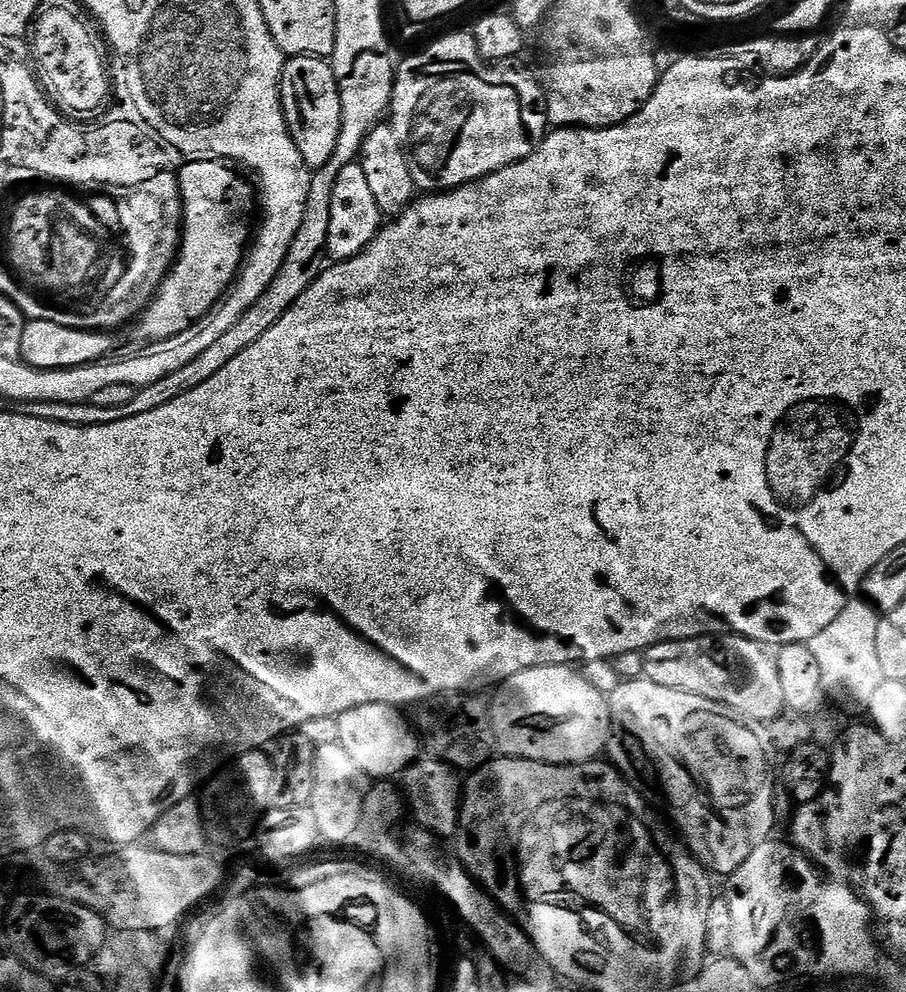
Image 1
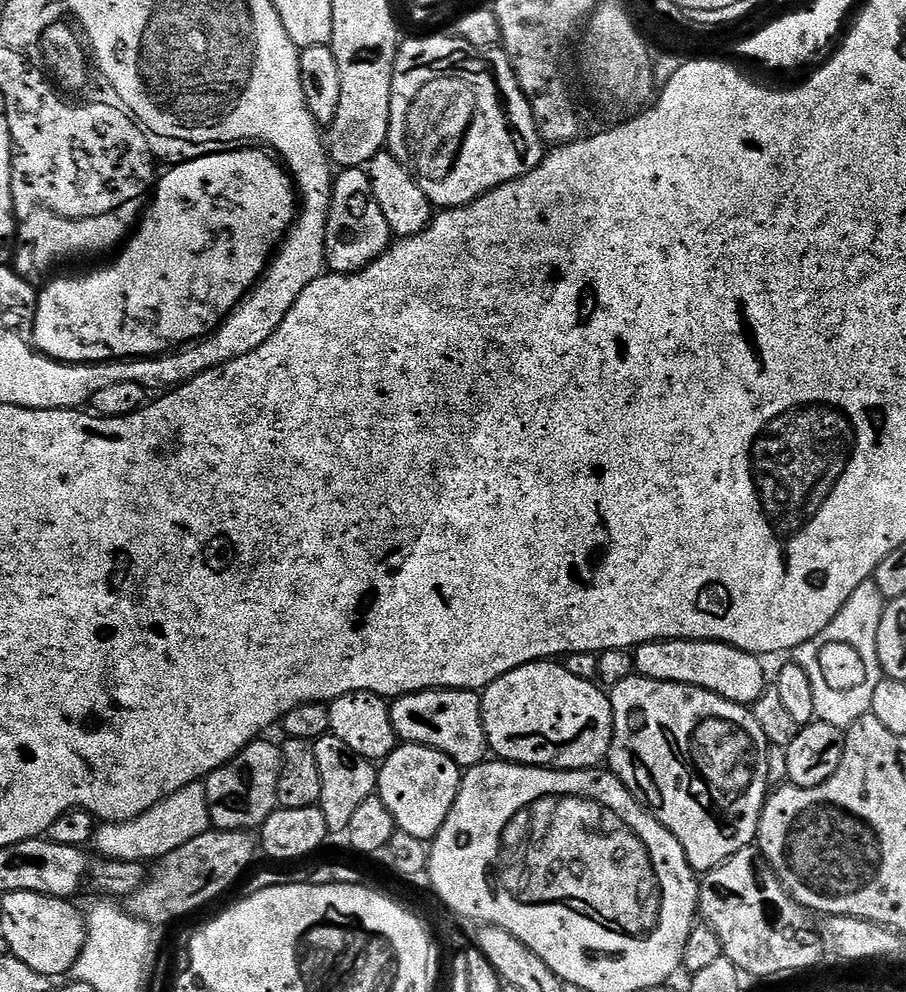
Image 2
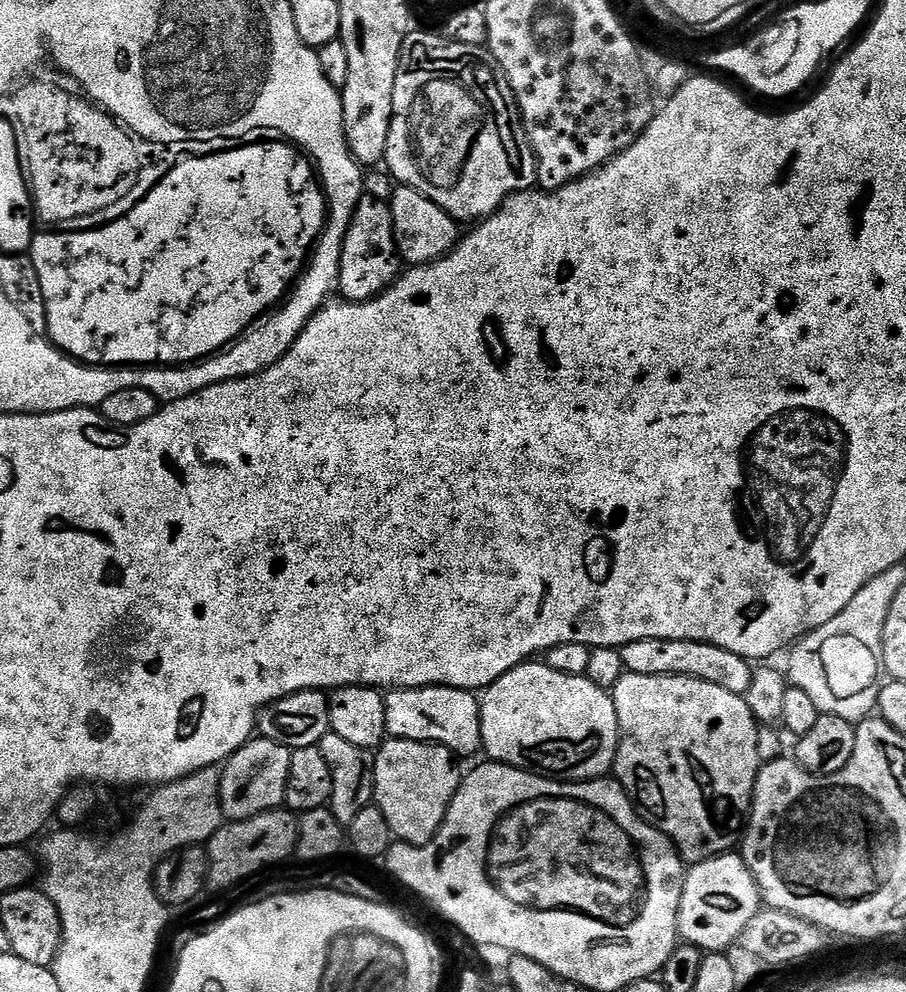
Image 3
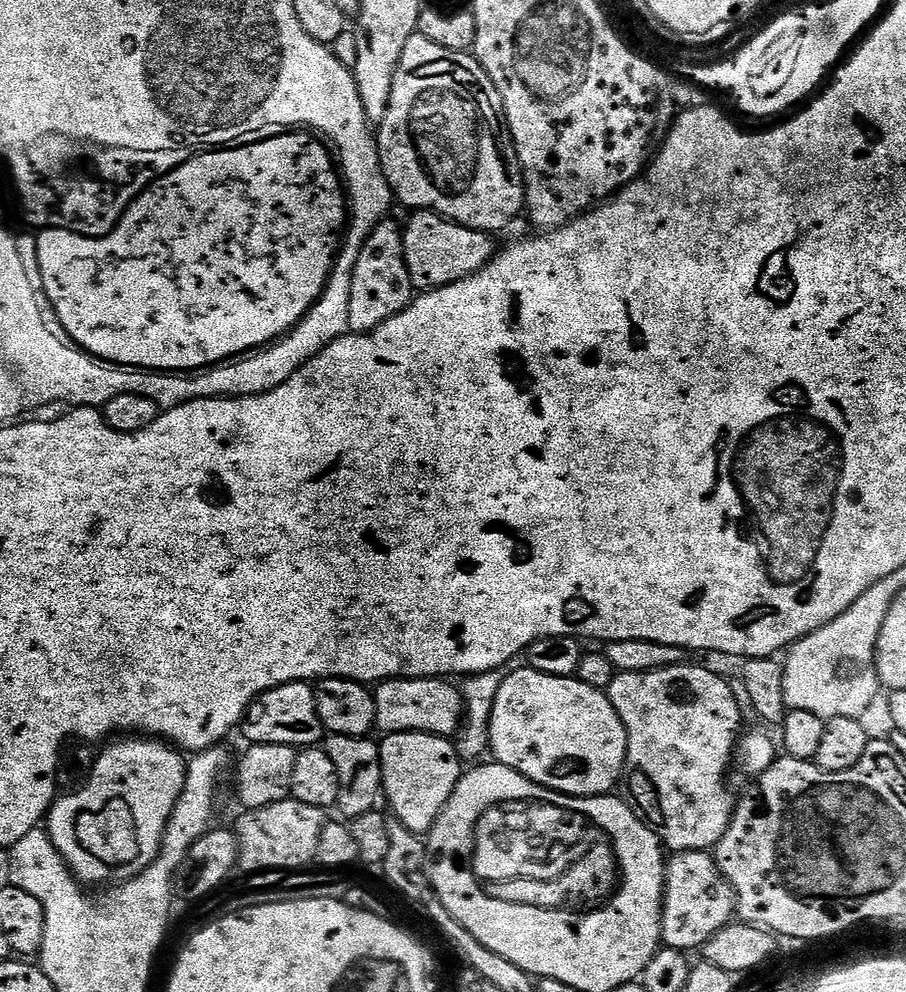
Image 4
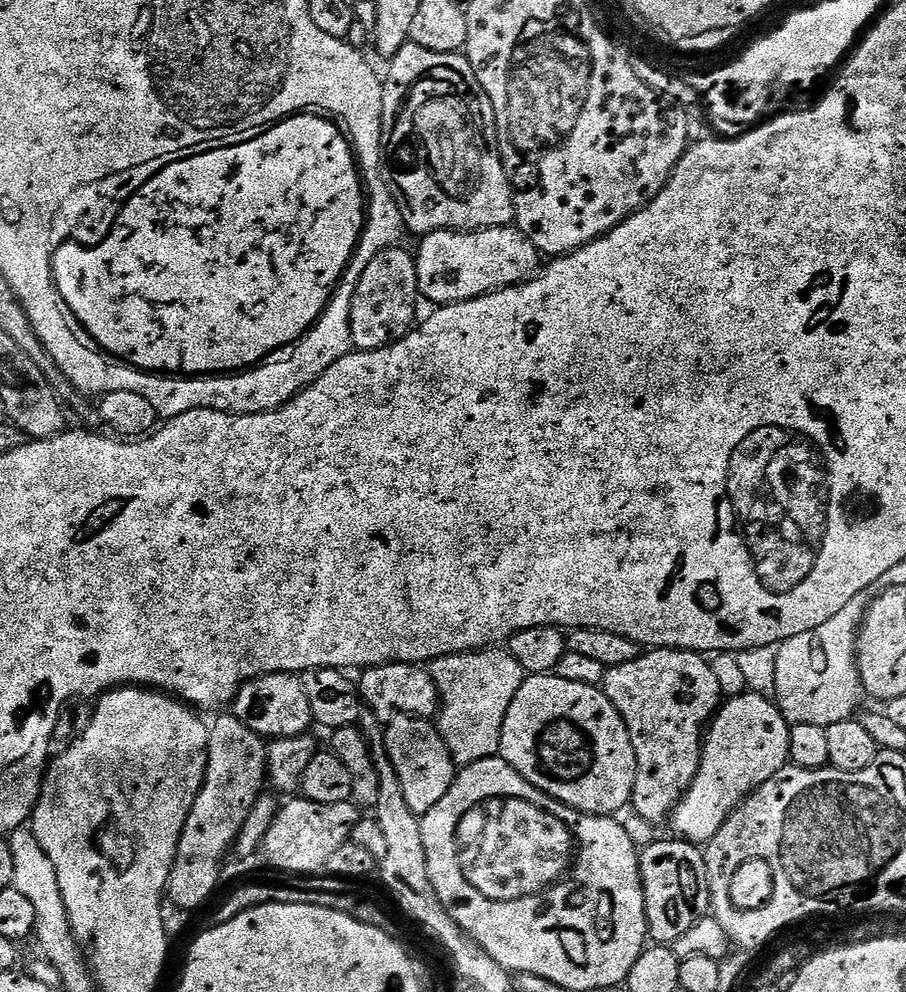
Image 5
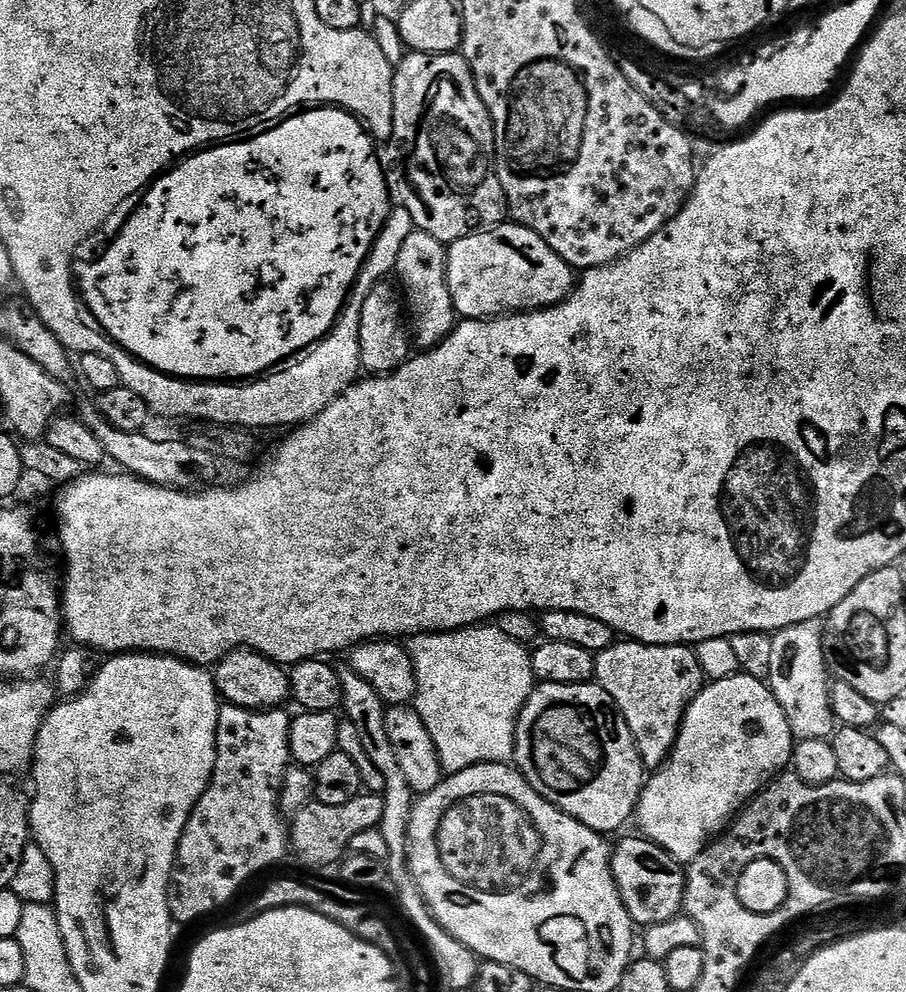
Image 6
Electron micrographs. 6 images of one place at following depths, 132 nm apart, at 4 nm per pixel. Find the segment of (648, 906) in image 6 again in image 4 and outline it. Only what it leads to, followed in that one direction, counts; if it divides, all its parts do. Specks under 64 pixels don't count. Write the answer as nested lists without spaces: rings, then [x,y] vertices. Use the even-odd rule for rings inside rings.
[[[678,852],[675,853],[667,861],[666,871],[664,874],[664,913],[662,914],[662,922],[660,923],[660,938],[667,947],[679,948],[681,950],[703,949],[705,942],[714,935],[718,930],[722,930],[727,924],[733,923],[734,913],[736,912],[737,889],[732,889],[733,885],[725,876],[720,873],[720,869],[716,866],[716,861],[708,852]]]

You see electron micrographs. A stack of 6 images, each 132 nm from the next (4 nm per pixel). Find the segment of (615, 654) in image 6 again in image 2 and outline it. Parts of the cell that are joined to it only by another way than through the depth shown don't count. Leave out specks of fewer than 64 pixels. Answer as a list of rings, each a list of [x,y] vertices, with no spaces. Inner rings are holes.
[[[639,674],[611,685],[610,699],[612,745],[607,767],[655,820],[678,838],[692,869],[697,874],[710,872],[749,847],[757,839],[760,815],[770,791],[770,745],[751,707],[730,702],[704,688],[651,680]]]

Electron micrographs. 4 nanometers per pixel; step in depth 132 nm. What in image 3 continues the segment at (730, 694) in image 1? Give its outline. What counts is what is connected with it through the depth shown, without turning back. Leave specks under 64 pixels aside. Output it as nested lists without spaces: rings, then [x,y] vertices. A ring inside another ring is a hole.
[[[642,638],[641,641],[630,642],[620,649],[622,662],[627,671],[643,676],[689,676],[702,678],[706,682],[714,682],[714,686],[722,686],[722,690],[730,690],[730,694],[744,695],[750,686],[754,668],[743,656],[730,650],[722,650],[722,646],[714,646],[706,642],[693,640],[667,640],[666,638]]]

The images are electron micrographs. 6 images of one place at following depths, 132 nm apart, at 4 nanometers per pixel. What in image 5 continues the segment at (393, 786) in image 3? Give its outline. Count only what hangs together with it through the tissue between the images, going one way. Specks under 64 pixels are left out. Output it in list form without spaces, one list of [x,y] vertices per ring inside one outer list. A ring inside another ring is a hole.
[[[397,714],[393,720],[387,721],[384,728],[384,745],[390,762],[398,774],[398,782],[402,782],[402,794],[406,794],[406,802],[409,804],[410,810],[414,810],[419,817],[425,816],[431,808],[438,806],[438,802],[442,802],[442,798],[446,798],[446,790],[450,790],[458,771],[458,765],[452,759],[446,742],[440,737],[439,727],[431,719],[423,716]]]

